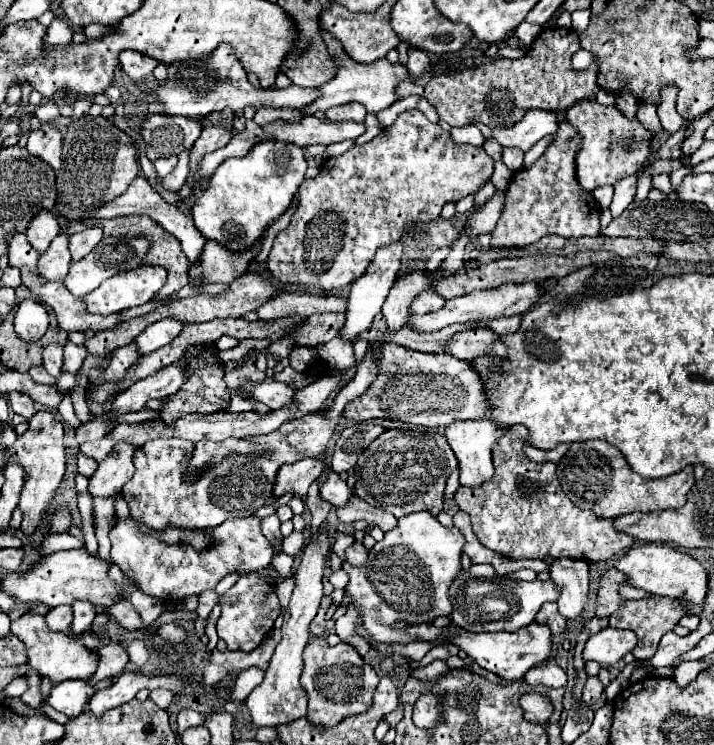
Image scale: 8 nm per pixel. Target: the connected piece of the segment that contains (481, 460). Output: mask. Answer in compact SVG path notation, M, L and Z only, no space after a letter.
M474 420L474 422L454 422L452 426L446 428L444 436L454 450L458 458L458 468L460 468L460 484L466 488L478 488L484 482L488 482L494 474L492 466L492 446L494 442L506 432L506 428L494 426L494 422L488 420Z

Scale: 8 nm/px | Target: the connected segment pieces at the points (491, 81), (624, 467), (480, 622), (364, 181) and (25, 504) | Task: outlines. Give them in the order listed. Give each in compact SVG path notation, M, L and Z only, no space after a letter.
M546 28L544 32L538 34L538 38L534 40L534 44L526 52L526 56L520 60L496 58L492 62L476 66L474 70L452 70L450 74L430 78L430 82L426 86L418 86L414 82L402 82L402 86L398 86L398 96L406 98L410 94L418 94L418 96L426 98L440 114L440 120L448 122L450 126L468 126L472 122L480 122L480 124L486 124L488 128L510 128L518 120L522 120L522 116L528 110L546 108L546 110L560 112L560 110L568 110L572 104L576 104L584 98L596 98L596 94L600 90L597 84L598 58L594 58L590 68L574 70L570 60L572 60L572 54L576 54L578 50L580 50L580 38L574 30Z
M586 440L570 444L570 450L558 462L556 476L572 504L582 510L592 510L596 516L608 520L632 512L672 510L684 506L686 494L694 486L694 466L686 466L682 472L666 476L662 480L648 480L638 476L622 458L622 452L604 440Z
M472 564L468 570L460 570L450 586L452 602L452 622L470 632L514 632L530 622L534 622L536 612L544 602L558 600L558 588L554 582L524 582L498 576L494 566Z
M406 110L406 112L402 112L396 118L396 122L390 128L384 128L374 140L370 140L370 142L366 142L362 146L354 146L352 150L348 150L346 154L342 154L338 158L328 158L322 164L320 174L316 178L302 182L302 186L298 188L298 192L300 192L300 206L298 206L296 214L292 216L290 226L276 236L276 240L272 244L272 250L270 250L270 256L268 256L268 270L270 270L272 278L278 280L278 282L282 282L282 284L300 284L306 290L318 290L318 292L340 290L340 288L352 284L354 280L358 280L362 276L362 272L366 270L366 266L370 264L372 256L376 254L376 250L380 246L394 244L396 240L400 240L402 230L406 228L406 224L410 224L410 222L432 222L432 220L436 220L440 216L444 204L458 202L458 200L462 200L468 194L476 194L486 182L490 182L492 172L494 172L494 160L484 152L484 148L472 146L472 144L456 144L450 138L450 132L442 130L438 124L432 124L420 110Z
M48 410L36 412L28 424L30 424L28 432L18 436L18 440L4 452L8 458L16 460L24 468L24 474L26 474L26 482L20 492L18 508L24 514L24 520L20 526L22 534L30 540L32 534L40 528L40 522L48 514L48 506L50 506L50 502L56 494L56 488L60 486L60 480L66 470L66 458L64 458L64 428L62 428L62 422L52 412L48 412Z

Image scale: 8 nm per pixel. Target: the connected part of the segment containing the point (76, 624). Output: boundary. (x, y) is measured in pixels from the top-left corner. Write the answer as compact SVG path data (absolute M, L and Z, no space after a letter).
M74 602L74 622L72 622L72 632L82 634L92 620L96 618L96 608L90 606L90 602Z

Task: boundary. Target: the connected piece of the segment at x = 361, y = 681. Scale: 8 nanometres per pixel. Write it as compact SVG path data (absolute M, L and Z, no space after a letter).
M312 638L304 650L304 672L300 682L308 692L310 722L314 726L330 728L350 714L366 712L380 678L350 644L340 642L338 646L328 646L324 638Z

